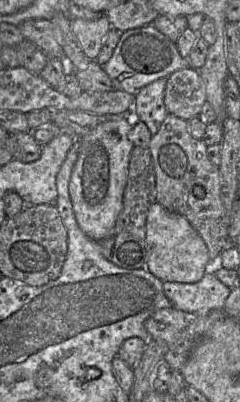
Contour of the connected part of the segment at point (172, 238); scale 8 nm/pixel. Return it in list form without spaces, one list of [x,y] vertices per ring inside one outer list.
[[[153,203],[146,220],[146,250],[148,269],[162,282],[196,283],[206,273],[210,262],[208,248],[199,233],[182,215]]]

